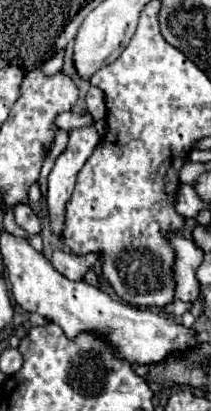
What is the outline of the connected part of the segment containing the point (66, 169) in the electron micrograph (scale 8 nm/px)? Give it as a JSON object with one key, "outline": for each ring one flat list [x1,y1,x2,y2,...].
{"outline":[[95,125,71,129,69,143,67,143,65,151,57,157,57,161,49,173,47,203,49,203,51,227,53,227,55,235,59,235,63,229,65,203,69,201,71,191,75,187,75,177,99,141,101,141,101,137,99,137]]}

